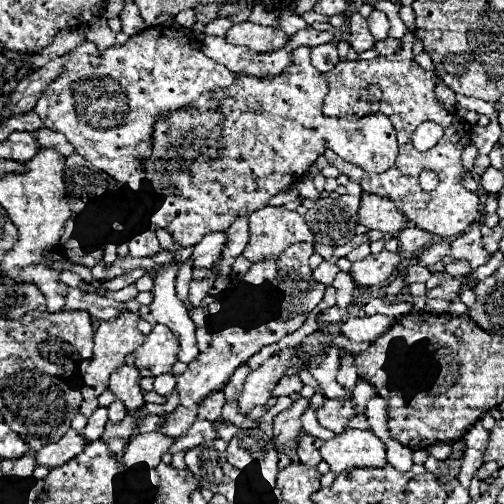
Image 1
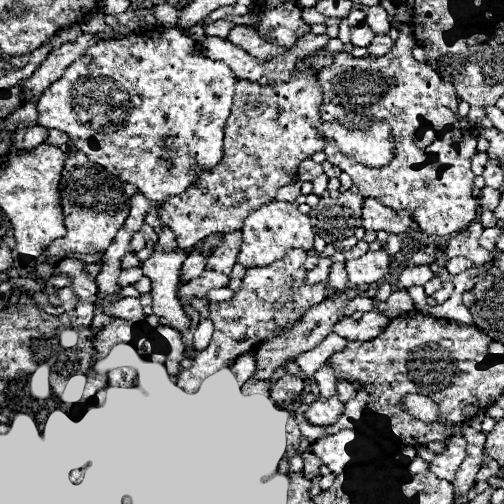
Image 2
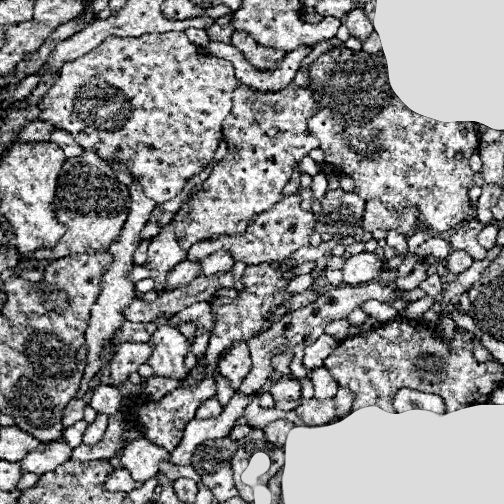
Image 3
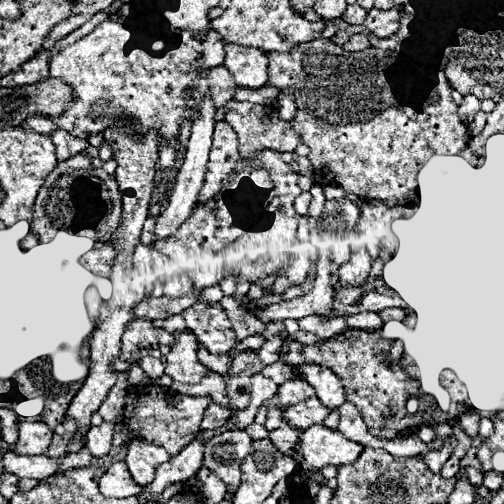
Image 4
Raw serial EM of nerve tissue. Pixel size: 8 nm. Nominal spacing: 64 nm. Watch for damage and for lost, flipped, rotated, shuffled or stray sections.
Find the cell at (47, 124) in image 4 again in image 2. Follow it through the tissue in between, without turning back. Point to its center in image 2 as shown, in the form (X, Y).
(27, 139)

